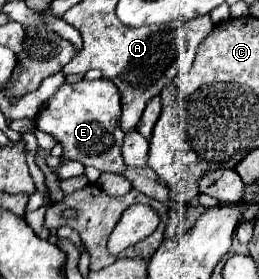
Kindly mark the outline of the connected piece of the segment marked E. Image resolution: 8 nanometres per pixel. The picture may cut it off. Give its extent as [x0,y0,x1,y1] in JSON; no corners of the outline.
[37,80,125,174]

